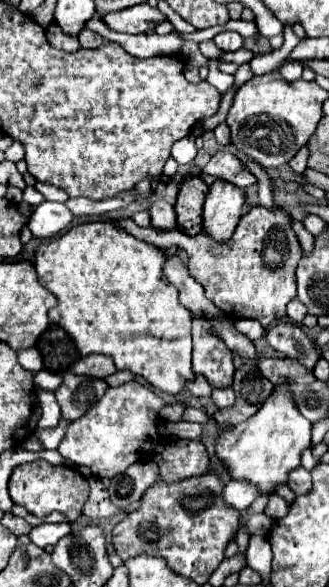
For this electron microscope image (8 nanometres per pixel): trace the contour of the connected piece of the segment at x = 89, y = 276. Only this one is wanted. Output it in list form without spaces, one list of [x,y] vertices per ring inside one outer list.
[[[104,221],[104,223],[84,223],[84,225],[76,225],[72,227],[70,231],[66,231],[64,235],[56,237],[54,241],[48,241],[44,245],[38,247],[36,251],[36,259],[34,259],[34,267],[36,267],[36,273],[38,273],[38,279],[40,283],[52,291],[58,299],[58,305],[50,311],[50,319],[60,325],[76,343],[80,355],[92,355],[92,353],[102,353],[102,355],[108,355],[114,359],[114,365],[118,371],[124,371],[128,369],[130,373],[138,375],[138,377],[144,377],[150,385],[154,385],[156,389],[164,391],[164,393],[170,393],[170,395],[178,395],[188,381],[192,381],[196,375],[192,371],[192,319],[190,319],[190,311],[178,301],[178,289],[174,289],[174,285],[170,285],[162,273],[162,265],[164,265],[166,257],[164,257],[164,251],[154,247],[154,245],[148,245],[132,235],[128,235],[126,231],[114,227],[112,223]]]

